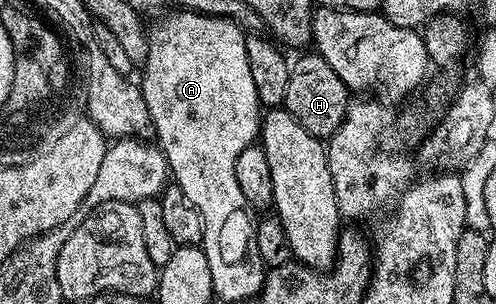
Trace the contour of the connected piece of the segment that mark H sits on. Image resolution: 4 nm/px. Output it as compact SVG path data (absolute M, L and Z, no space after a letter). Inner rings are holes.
M315 51L308 52L300 55L305 57L291 62L283 108L287 109L290 115L294 115L294 119L298 119L298 123L302 123L302 127L306 127L310 135L327 139L336 134L344 122L350 104L350 90L346 83L342 83L342 79L338 79L334 67L330 67L326 59L322 59Z

